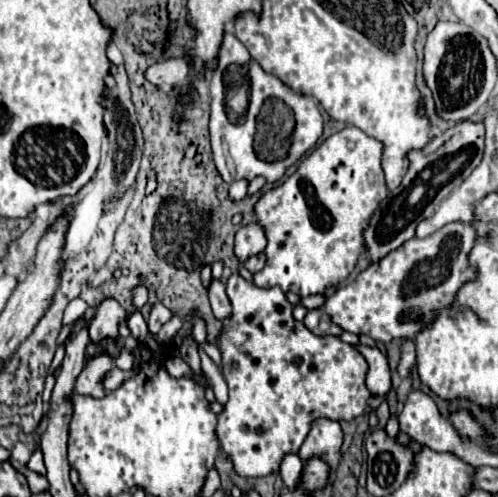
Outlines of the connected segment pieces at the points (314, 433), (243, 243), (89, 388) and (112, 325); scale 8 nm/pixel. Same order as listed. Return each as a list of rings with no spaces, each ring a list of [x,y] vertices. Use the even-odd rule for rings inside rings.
[[[316,420],[300,448],[300,460],[310,460],[312,456],[320,456],[320,460],[328,460],[328,468],[336,472],[340,460],[342,446],[342,430],[338,422],[332,420]]]
[[[248,224],[248,226],[240,228],[236,234],[236,246],[234,246],[234,254],[240,262],[240,266],[244,266],[244,262],[252,254],[262,252],[264,246],[266,246],[266,236],[258,224]]]
[[[96,356],[96,360],[88,360],[84,364],[82,374],[76,380],[76,392],[84,396],[96,396],[96,398],[106,396],[102,380],[112,370],[112,366],[114,366],[112,356]]]
[[[108,298],[98,306],[96,316],[88,328],[90,342],[98,344],[100,340],[106,340],[108,336],[118,336],[120,324],[126,324],[130,328],[142,328],[142,336],[145,338],[149,334],[148,324],[139,311],[128,312],[116,300]]]

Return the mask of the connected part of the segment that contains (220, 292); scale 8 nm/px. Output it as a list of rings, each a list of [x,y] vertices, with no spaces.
[[[216,278],[210,280],[208,298],[210,298],[210,304],[212,304],[214,316],[218,320],[224,320],[226,316],[230,316],[230,300],[226,296],[226,286],[220,280],[216,280]]]

